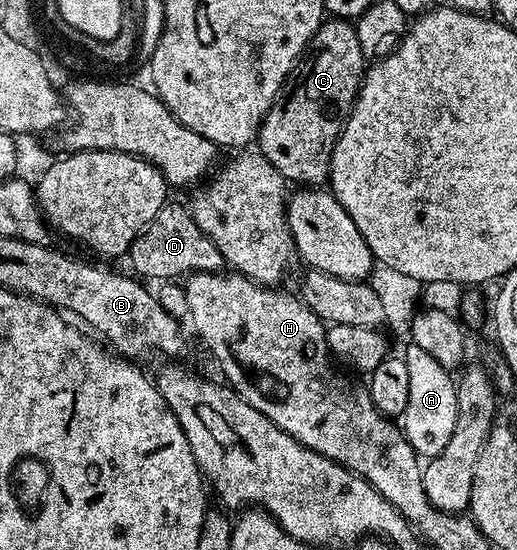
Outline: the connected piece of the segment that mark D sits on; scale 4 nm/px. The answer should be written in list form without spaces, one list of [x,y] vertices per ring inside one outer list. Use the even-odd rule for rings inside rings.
[[[173,200],[166,201],[155,220],[129,246],[127,261],[133,265],[132,273],[145,278],[178,278],[184,279],[190,274],[215,274],[225,266],[225,257],[215,248],[215,244],[195,224],[189,215],[188,205],[181,206]],[[145,277],[145,278],[144,278]]]

